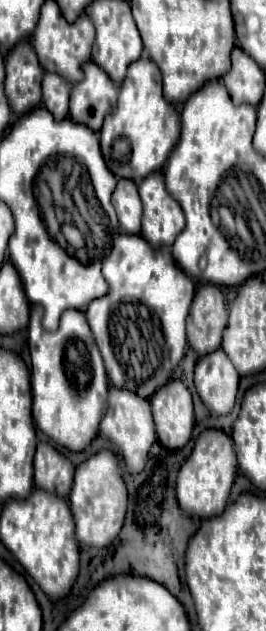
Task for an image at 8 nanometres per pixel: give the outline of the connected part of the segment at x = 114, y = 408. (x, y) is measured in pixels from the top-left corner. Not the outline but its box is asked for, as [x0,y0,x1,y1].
[99,386,157,472]

